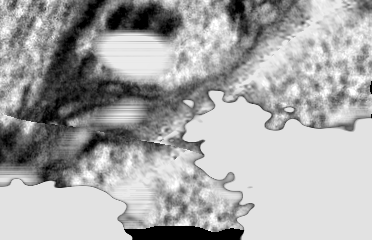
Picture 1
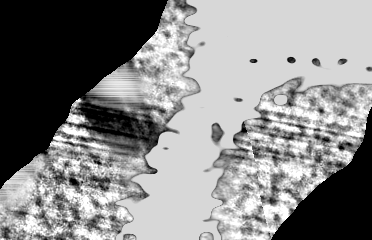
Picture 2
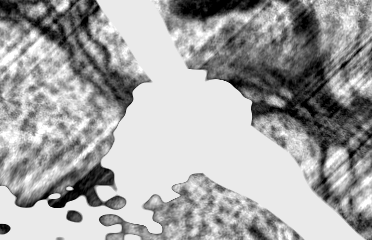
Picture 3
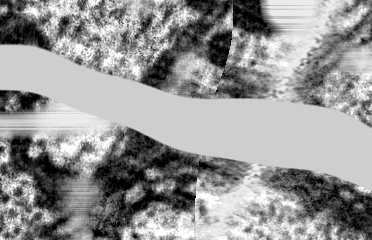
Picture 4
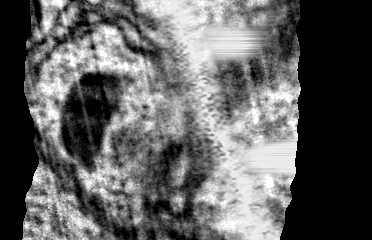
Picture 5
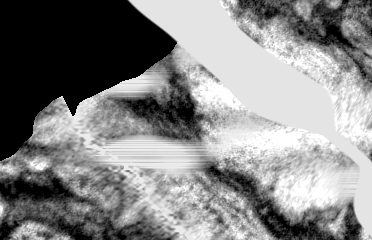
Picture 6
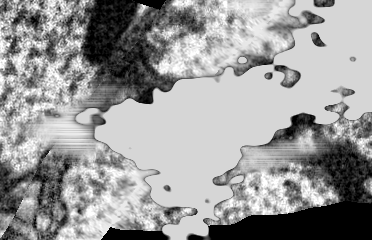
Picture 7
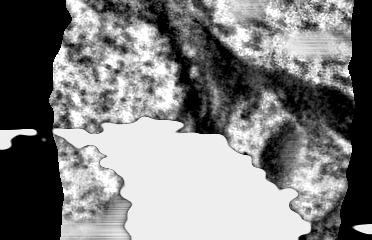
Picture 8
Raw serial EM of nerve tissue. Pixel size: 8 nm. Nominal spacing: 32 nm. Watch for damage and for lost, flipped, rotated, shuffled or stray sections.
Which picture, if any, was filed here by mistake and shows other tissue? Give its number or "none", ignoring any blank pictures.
6

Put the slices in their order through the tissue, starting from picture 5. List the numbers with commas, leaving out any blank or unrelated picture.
5, 3, 4, 1, 8, 7, 2

